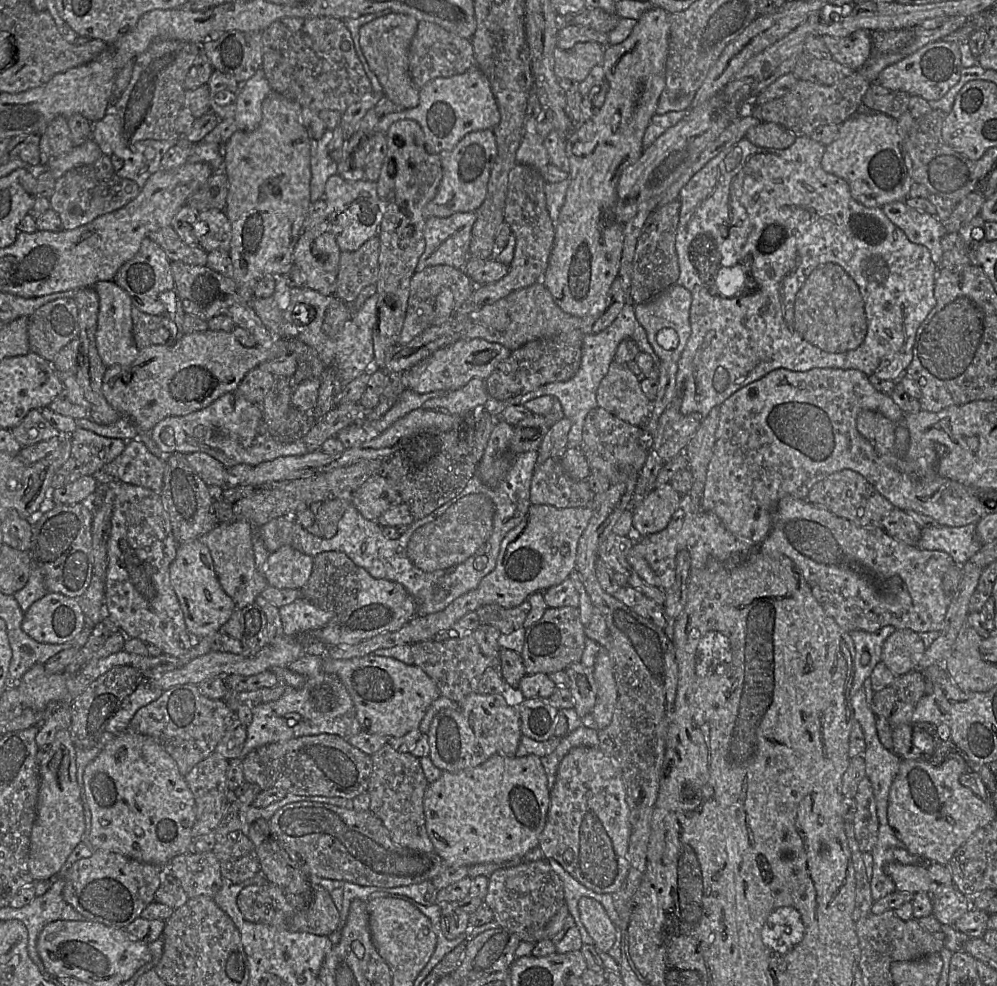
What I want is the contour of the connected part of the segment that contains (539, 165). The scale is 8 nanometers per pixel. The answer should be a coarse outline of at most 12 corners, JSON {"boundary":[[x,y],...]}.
{"boundary":[[535,92],[528,98],[517,163],[545,175],[549,162],[536,131],[542,106]]}

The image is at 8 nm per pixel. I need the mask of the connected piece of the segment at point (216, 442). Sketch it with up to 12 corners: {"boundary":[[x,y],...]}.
{"boundary":[[234,393],[166,417],[137,439],[157,457],[201,452],[226,469],[308,452],[264,429],[244,447]]}

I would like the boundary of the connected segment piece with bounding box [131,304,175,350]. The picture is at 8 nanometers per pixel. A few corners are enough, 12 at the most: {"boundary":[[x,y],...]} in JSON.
{"boundary":[[131,307],[139,350],[173,340],[162,317]]}

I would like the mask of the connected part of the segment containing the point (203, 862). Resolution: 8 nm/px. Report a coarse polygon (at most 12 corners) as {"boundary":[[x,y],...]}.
{"boundary":[[213,852],[174,857],[173,875],[189,899],[214,898],[222,886]]}

